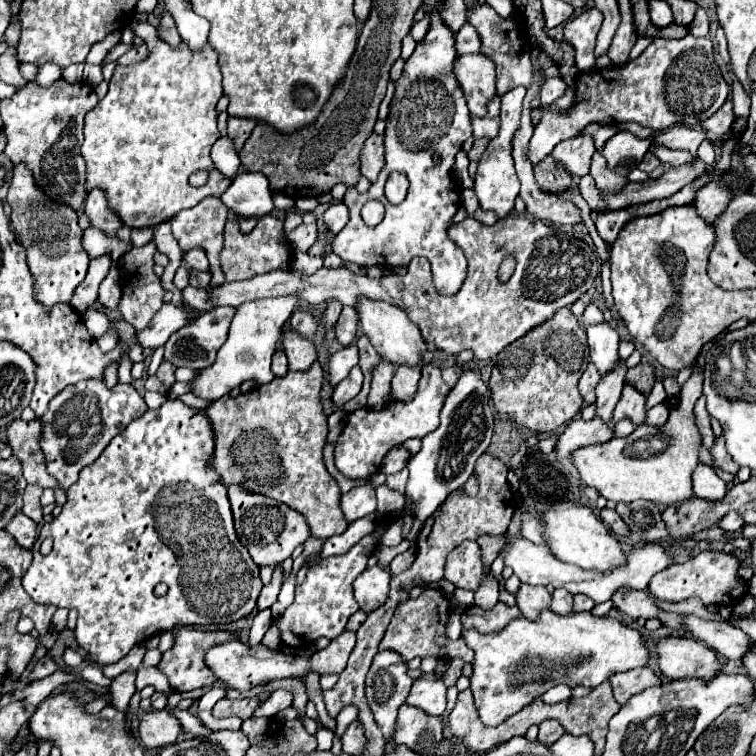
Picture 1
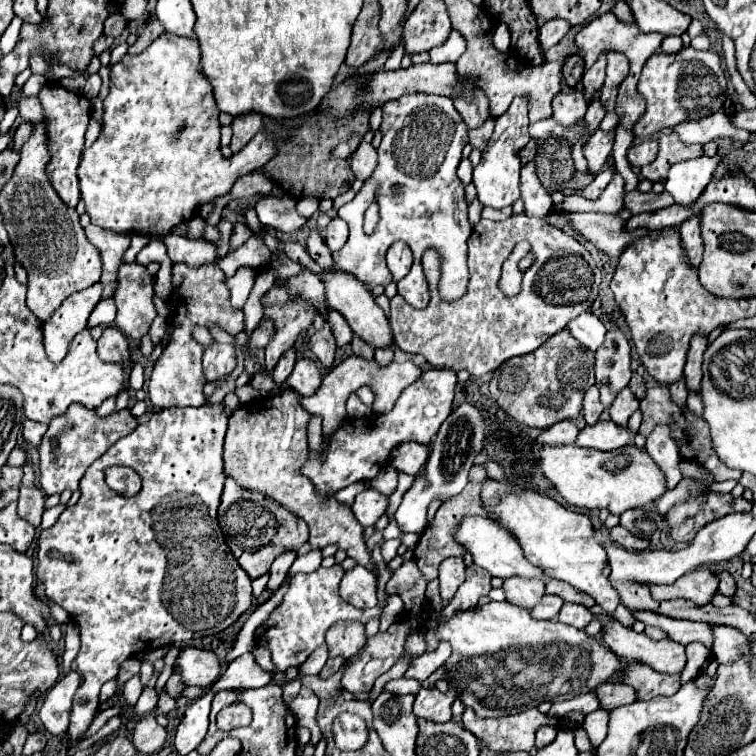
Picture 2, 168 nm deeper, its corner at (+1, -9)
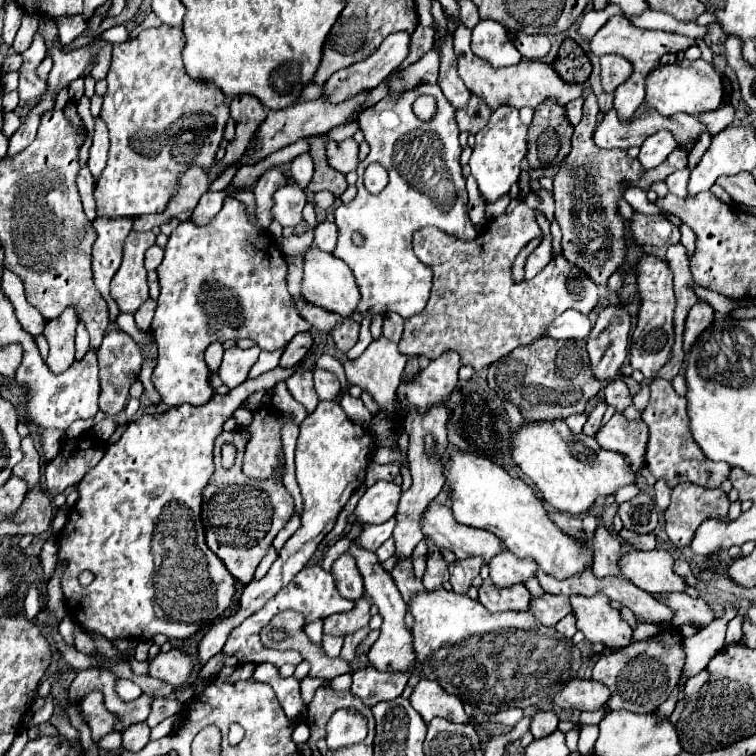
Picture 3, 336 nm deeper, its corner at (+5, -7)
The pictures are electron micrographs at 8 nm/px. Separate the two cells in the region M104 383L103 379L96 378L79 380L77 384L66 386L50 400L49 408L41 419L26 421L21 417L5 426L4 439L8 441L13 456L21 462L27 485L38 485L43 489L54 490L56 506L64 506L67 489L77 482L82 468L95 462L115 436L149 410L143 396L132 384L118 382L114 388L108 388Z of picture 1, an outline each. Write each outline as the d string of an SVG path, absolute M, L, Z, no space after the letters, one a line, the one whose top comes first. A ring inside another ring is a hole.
M94 378L66 386L50 400L49 408L41 418L41 447L46 468L62 488L68 489L75 484L82 468L95 462L115 436L149 410L132 384L118 382L114 388L108 388L104 383L103 379Z
M17 418L5 426L5 437L12 449L13 456L21 462L23 476L27 485L38 485L54 490L55 505L64 506L67 489L62 488L58 480L49 474L45 455L42 451L41 419L23 420Z

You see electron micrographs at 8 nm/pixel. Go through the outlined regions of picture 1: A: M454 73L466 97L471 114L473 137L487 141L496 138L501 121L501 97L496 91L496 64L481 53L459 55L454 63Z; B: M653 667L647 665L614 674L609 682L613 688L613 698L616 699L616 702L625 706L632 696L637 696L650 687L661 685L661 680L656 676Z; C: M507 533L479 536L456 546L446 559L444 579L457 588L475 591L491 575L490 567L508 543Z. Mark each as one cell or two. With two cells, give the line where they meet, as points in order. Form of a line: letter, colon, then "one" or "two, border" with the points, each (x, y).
A: two, border (496, 94), (488, 102), (487, 113), (483, 117), (471, 116)
B: one
C: two, border (476, 539), (481, 550), (481, 561), (489, 568)

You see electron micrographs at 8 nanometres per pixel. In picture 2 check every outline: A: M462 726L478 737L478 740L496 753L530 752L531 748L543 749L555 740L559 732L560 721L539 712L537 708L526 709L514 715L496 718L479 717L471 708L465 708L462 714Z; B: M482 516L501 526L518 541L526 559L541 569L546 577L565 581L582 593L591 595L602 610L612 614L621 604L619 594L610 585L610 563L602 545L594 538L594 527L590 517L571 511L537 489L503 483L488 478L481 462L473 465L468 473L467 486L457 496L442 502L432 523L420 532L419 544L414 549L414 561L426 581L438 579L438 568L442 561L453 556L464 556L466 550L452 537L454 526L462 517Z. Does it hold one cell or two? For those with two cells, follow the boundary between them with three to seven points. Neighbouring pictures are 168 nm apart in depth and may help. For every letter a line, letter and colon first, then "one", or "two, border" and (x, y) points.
A: two, border (558, 727), (542, 725), (536, 731), (534, 746)
B: two, border (488, 478), (479, 489), (479, 502), (487, 516)

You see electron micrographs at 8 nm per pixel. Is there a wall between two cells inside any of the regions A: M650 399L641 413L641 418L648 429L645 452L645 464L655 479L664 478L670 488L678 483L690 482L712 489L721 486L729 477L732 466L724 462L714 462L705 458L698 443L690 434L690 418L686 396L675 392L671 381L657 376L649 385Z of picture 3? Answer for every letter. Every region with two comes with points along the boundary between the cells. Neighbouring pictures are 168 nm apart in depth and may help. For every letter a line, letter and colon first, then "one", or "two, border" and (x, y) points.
A: one

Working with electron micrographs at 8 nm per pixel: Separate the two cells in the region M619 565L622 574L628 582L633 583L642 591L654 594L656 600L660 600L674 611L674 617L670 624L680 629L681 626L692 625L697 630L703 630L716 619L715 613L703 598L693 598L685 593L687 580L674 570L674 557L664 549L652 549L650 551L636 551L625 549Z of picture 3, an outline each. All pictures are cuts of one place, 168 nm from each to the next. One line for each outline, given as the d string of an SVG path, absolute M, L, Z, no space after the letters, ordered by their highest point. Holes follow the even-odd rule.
M625 549L619 565L628 582L651 594L685 592L687 580L674 570L674 557L664 549Z
M685 592L669 594L654 594L656 600L660 600L674 611L674 617L670 624L680 629L681 626L692 625L697 630L703 630L716 619L715 613L703 598L690 597Z

